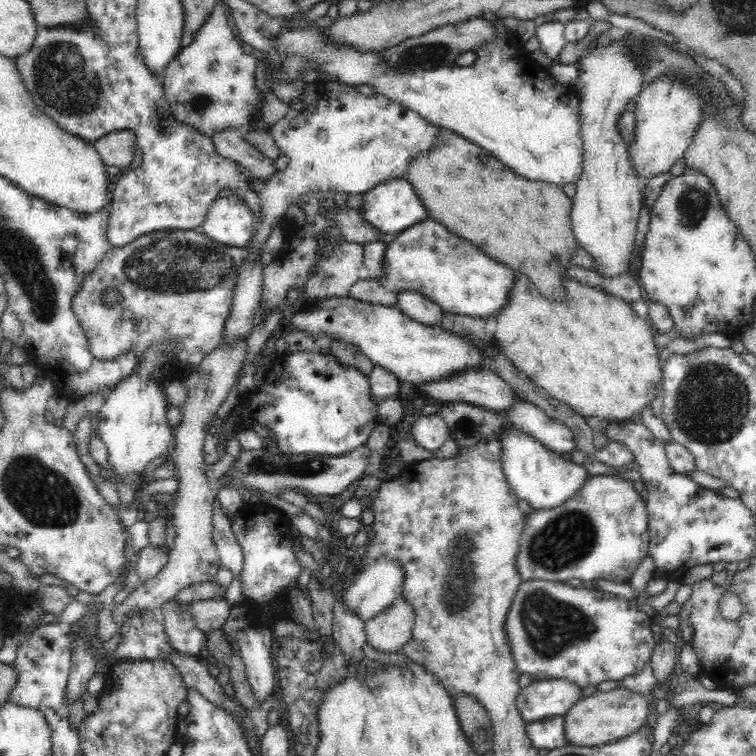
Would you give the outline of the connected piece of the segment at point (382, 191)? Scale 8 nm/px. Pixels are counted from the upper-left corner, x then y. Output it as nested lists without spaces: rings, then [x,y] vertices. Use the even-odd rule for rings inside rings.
[[[406,178],[386,180],[375,188],[368,190],[363,196],[363,206],[360,207],[367,224],[376,228],[384,236],[393,236],[414,227],[414,224],[426,221],[430,216],[428,209],[422,205],[418,194]]]

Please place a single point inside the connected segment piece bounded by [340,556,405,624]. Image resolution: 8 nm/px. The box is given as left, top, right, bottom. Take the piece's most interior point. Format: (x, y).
(380, 583)

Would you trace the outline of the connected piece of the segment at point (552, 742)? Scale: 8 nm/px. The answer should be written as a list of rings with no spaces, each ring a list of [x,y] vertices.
[[[563,716],[526,723],[526,733],[528,733],[528,739],[532,741],[532,745],[537,749],[552,750],[566,745]]]

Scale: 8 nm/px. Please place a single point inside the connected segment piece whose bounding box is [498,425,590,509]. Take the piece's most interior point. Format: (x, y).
(545, 480)

